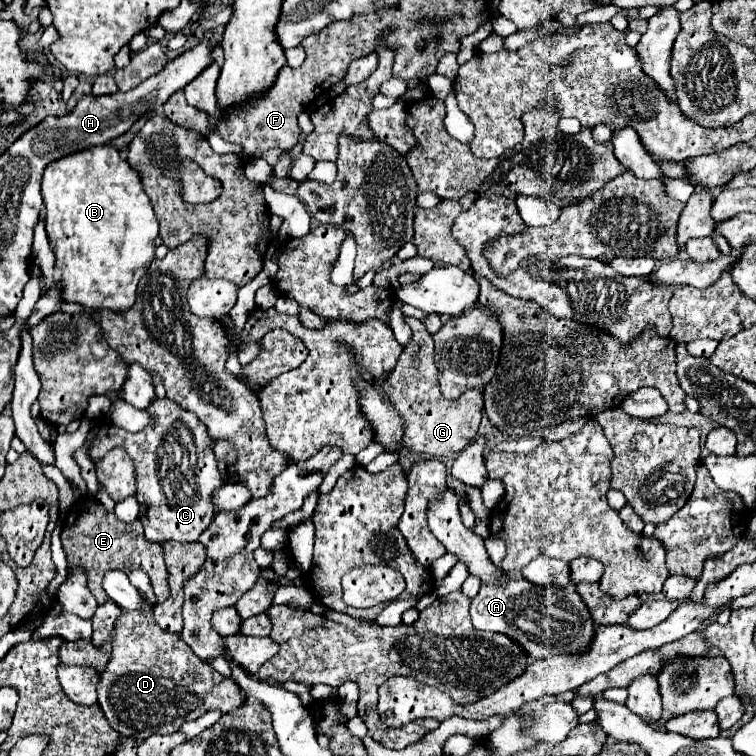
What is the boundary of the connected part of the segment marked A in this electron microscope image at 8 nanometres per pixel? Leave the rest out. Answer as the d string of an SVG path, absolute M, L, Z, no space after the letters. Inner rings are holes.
M504 572L504 578L498 582L498 586L482 584L478 596L472 598L470 616L476 630L506 634L532 660L552 658L556 654L564 654L564 656L586 654L596 632L588 606L582 602L574 586L546 588L546 586L534 584L534 590L532 590L532 584L526 578L514 578L508 572ZM548 620L556 620L556 626L546 628L544 622ZM544 630L546 632L550 630L556 634L542 634Z

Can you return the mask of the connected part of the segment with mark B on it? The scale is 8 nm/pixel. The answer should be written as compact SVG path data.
M96 146L82 154L60 158L44 170L42 196L46 204L46 232L56 254L56 268L62 270L58 284L62 286L62 300L80 304L90 310L126 312L136 300L138 280L146 274L154 260L154 240L158 236L158 220L150 206L138 172L120 158L112 146Z

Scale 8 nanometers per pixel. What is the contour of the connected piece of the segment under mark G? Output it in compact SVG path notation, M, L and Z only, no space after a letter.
M406 318L406 324L412 328L412 340L408 348L400 354L392 376L382 384L384 394L390 398L392 406L406 420L402 446L412 452L428 454L434 458L452 456L466 448L466 444L476 436L480 418L482 418L482 392L466 390L456 400L446 400L438 388L436 364L434 364L434 342L426 326L420 320Z

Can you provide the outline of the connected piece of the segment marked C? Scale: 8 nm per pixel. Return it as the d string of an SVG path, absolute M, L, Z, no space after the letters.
M156 398L150 404L148 414L154 418L154 422L136 434L126 432L122 428L116 428L116 426L108 424L106 418L100 418L100 422L96 422L98 436L90 446L90 458L96 462L108 450L112 450L116 446L126 448L130 458L136 462L136 480L138 480L136 498L140 502L138 520L144 526L146 538L150 542L170 542L170 540L174 540L174 542L196 542L198 536L210 526L210 522L216 516L212 496L224 484L220 478L220 472L216 468L214 454L210 452L210 436L208 436L206 428L202 426L202 422L198 422L198 418L194 414L186 412L182 406L178 406L176 402L172 402L168 398Z

